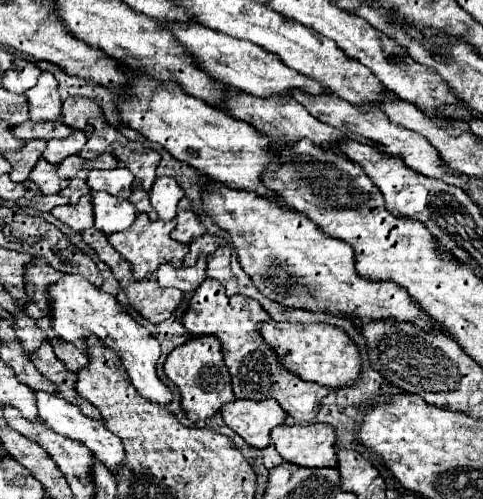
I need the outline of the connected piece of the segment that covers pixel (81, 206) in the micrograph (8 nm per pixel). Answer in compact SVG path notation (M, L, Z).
M82 197L76 205L64 205L50 211L58 221L66 223L74 231L84 231L94 227L94 211L92 211L92 197Z

